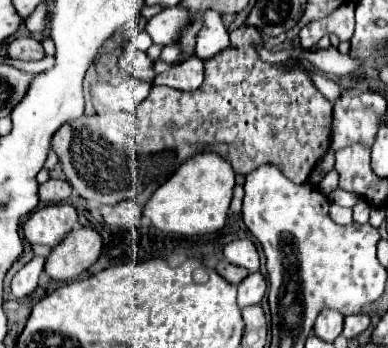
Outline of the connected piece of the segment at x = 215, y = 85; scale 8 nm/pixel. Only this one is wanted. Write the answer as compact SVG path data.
M243 25L236 30L236 32L230 32L230 48L218 52L214 58L210 60L204 60L204 82L198 90L194 92L182 92L182 90L174 90L174 88L166 88L166 86L152 86L148 98L142 102L142 106L134 112L134 114L128 114L128 112L120 112L120 114L96 114L96 116L82 116L82 120L74 120L74 124L66 124L66 128L60 128L56 134L54 134L54 140L52 140L52 148L54 152L58 154L60 158L60 164L62 164L62 170L68 178L68 182L72 184L72 188L86 200L96 200L100 204L118 204L120 200L136 200L136 204L142 208L150 196L154 194L156 188L160 188L174 172L176 168L188 160L190 156L194 154L200 154L200 152L218 152L222 154L230 164L232 168L238 172L238 174L248 174L252 172L254 168L258 168L260 164L276 164L286 178L290 178L292 182L296 184L302 184L308 180L312 168L324 158L324 154L328 152L330 148L330 128L332 128L332 104L322 96L322 92L318 92L318 88L312 84L312 78L310 74L302 68L302 66L282 66L282 64L270 64L270 62L264 62L258 52L256 52L256 44L262 42L262 36L258 29L253 26Z

